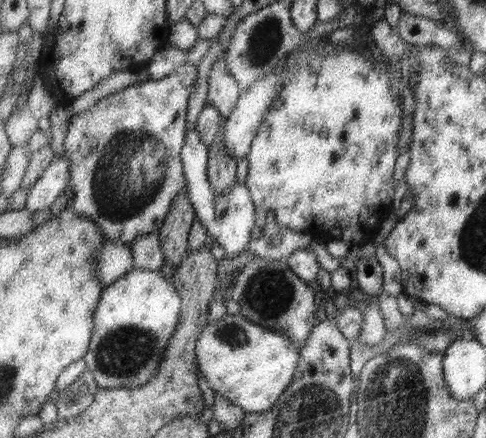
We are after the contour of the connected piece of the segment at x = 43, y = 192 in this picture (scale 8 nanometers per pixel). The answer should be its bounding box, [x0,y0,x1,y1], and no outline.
[25,155,71,213]

